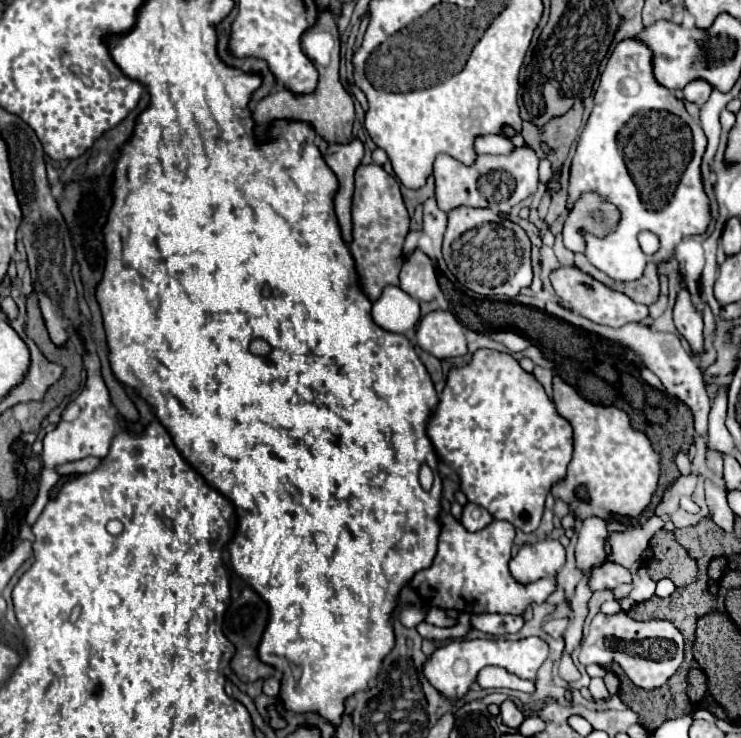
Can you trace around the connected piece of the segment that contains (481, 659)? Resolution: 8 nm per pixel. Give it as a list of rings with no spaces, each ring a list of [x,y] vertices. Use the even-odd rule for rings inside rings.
[[[479,638],[479,639],[454,639],[448,642],[446,646],[440,646],[432,658],[424,664],[424,674],[428,678],[428,682],[440,690],[444,696],[448,698],[462,698],[470,684],[476,680],[476,674],[484,668],[484,666],[500,666],[506,668],[508,672],[526,678],[526,680],[534,680],[538,668],[542,666],[542,662],[548,656],[548,646],[544,640],[540,638],[526,638],[526,640],[518,640],[512,642],[504,638]]]

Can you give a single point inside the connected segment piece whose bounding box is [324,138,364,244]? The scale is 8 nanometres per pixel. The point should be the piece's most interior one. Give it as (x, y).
(342, 158)

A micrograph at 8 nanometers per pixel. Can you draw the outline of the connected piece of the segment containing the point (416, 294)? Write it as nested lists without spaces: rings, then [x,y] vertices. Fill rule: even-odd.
[[[420,248],[406,256],[400,272],[400,288],[416,300],[434,300],[440,292],[434,266]]]

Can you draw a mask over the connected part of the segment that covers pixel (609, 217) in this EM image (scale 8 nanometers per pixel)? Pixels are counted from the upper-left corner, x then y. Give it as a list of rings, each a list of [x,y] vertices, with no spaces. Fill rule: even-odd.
[[[598,192],[582,194],[568,210],[568,216],[564,220],[564,230],[562,230],[564,246],[570,248],[572,252],[584,252],[586,240],[582,230],[598,238],[604,238],[614,232],[618,220],[620,220],[620,210],[610,200],[606,200]]]

